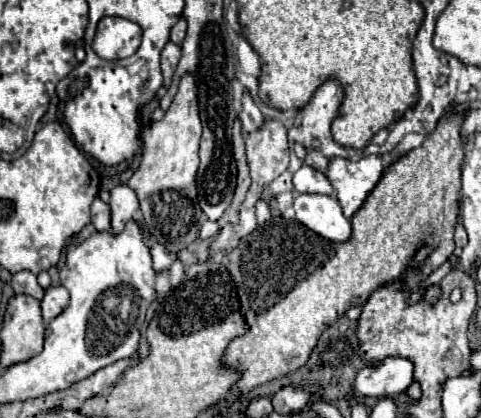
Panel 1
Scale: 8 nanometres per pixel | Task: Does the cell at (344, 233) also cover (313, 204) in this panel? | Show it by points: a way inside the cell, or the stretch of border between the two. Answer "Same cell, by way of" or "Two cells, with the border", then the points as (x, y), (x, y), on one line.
Same cell, by way of (333, 231)

